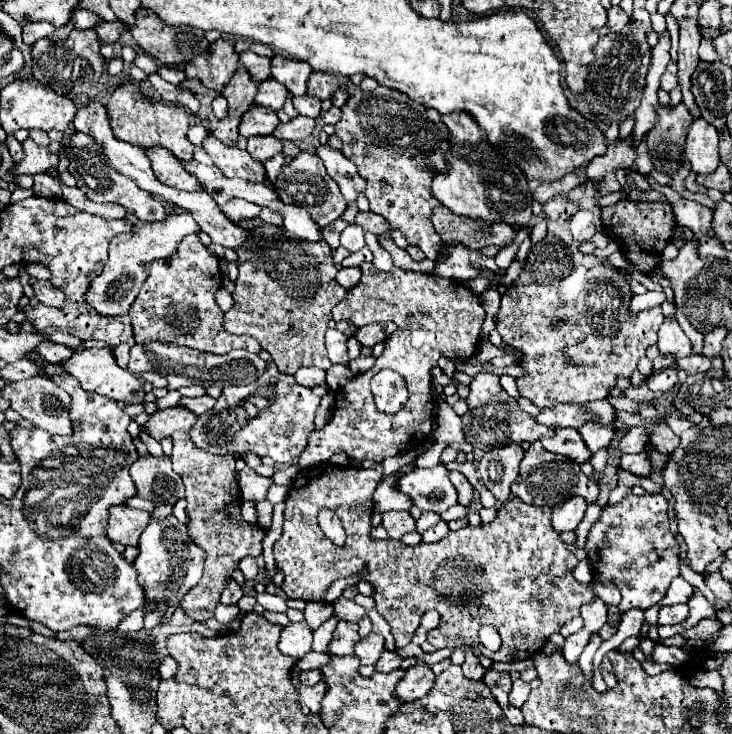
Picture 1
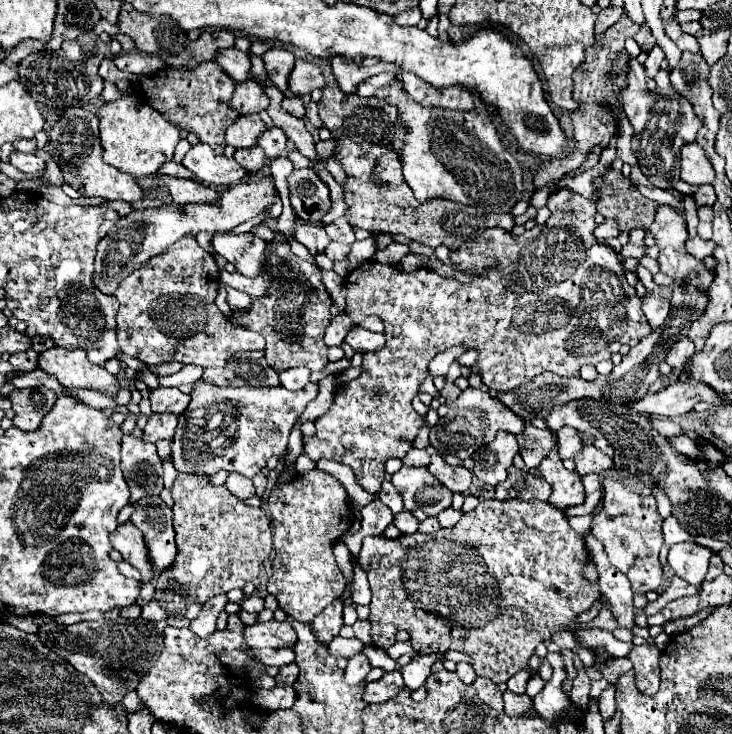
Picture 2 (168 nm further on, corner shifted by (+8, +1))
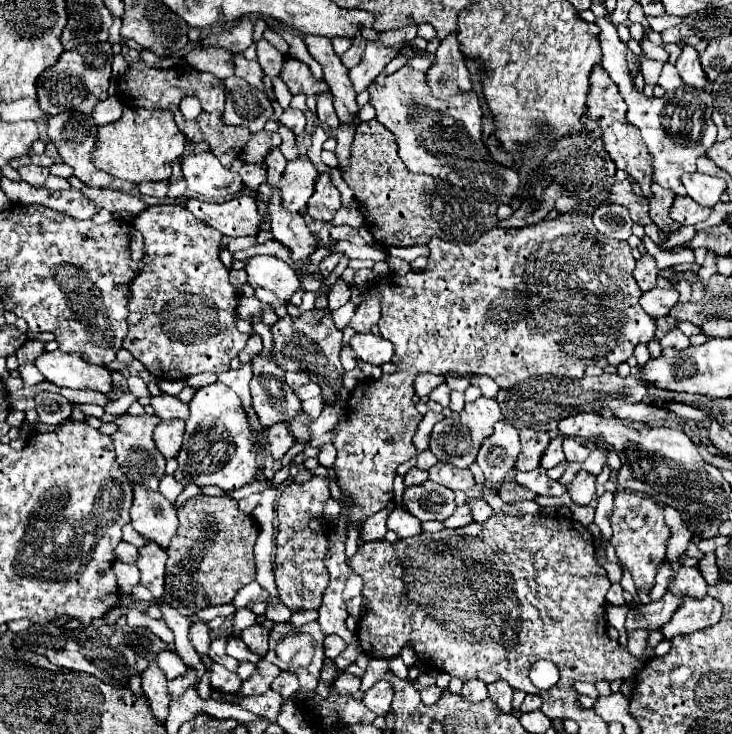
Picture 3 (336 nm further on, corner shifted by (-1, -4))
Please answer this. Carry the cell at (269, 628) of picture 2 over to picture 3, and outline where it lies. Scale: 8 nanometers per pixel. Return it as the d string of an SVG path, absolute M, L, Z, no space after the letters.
M255 623L255 625L247 627L247 629L243 629L239 637L241 637L243 643L247 645L247 649L251 649L253 653L265 657L267 647L269 647L269 645L267 645L267 643L269 643L269 631L267 631L265 627L261 627L259 623Z

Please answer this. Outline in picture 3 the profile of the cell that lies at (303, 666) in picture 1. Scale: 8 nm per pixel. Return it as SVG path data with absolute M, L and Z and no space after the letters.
M227 637L227 655L235 657L237 661L251 661L251 663L257 663L261 659L259 655L255 657L253 653L245 651L245 645L241 643L239 637Z

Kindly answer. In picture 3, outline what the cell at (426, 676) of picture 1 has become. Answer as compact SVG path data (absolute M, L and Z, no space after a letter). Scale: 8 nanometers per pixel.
M377 681L367 695L363 695L363 703L377 715L387 715L393 699L393 689L387 681Z

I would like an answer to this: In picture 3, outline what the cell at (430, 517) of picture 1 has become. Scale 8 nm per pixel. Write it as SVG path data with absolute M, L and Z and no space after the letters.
M397 507L387 519L387 529L395 531L399 539L407 539L421 533L421 521L417 517L411 517L411 513L407 513L405 509Z

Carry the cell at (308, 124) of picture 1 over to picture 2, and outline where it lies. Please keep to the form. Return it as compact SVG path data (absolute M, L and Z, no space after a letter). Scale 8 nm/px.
M272 126L258 138L258 146L268 158L278 158L286 148L286 134L278 126Z

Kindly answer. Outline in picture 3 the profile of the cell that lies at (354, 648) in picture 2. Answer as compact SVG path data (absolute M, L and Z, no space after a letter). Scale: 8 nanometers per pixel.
M331 635L331 637L325 637L325 639L323 639L323 651L325 651L325 657L329 657L329 659L335 659L345 647L347 647L347 645L343 643L341 637Z

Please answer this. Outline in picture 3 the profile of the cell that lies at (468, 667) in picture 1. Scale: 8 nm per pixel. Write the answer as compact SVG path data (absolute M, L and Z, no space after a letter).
M479 679L467 681L467 683L463 685L461 695L463 695L463 699L467 699L467 701L475 701L475 703L477 703L477 701L483 701L483 699L489 697L489 693L487 693L487 685L485 685L483 681L479 681Z

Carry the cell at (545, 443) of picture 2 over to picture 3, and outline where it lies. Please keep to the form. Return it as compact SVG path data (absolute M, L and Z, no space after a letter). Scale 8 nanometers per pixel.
M521 429L521 453L515 461L515 467L519 471L533 471L539 467L539 459L549 445L549 433L539 433L531 429Z

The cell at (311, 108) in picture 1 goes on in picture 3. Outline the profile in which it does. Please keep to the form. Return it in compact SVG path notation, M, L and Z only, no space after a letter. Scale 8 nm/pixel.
M291 107L285 109L285 111L281 113L279 121L281 121L287 129L291 129L295 137L303 135L303 131L305 131L305 115L303 115L303 111L299 111L299 109L291 109Z

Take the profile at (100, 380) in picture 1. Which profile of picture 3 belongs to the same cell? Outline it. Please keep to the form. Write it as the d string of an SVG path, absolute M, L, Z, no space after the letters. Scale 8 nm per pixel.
M61 349L45 351L35 359L43 377L59 387L93 389L99 393L111 391L111 373L105 367L91 365L79 357L79 353L63 353Z

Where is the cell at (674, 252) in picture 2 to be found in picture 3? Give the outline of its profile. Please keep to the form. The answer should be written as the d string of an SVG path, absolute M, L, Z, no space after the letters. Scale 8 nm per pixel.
M657 183L651 185L651 191L653 191L653 197L649 199L649 217L653 219L653 223L657 223L659 229L667 231L667 233L671 229L679 229L679 223L669 219L669 209L671 209L671 203L675 199L673 191L663 189Z

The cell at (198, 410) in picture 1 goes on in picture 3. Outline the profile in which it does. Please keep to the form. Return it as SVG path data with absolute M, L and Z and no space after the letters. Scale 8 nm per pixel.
M157 395L151 399L151 407L155 409L155 415L161 419L187 419L189 417L189 405L181 403L173 395Z

